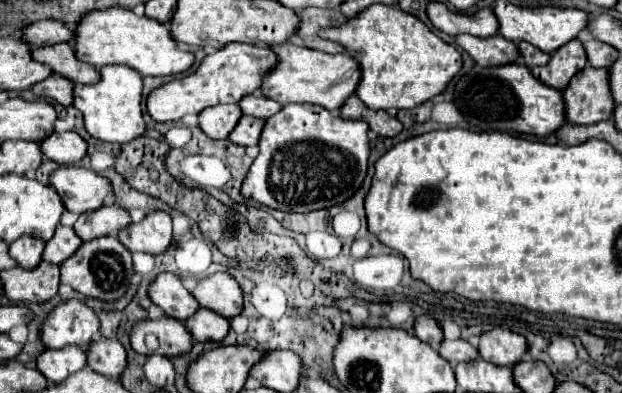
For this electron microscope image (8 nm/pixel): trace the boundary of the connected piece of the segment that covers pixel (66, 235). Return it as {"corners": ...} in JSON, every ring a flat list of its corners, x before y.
{"corners":[[58,224,52,240,46,242,42,260,52,262,52,264,62,264,66,258,70,258,80,248,80,244,82,244,82,240,76,236,74,228]]}

